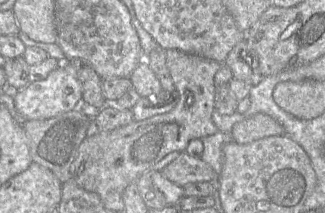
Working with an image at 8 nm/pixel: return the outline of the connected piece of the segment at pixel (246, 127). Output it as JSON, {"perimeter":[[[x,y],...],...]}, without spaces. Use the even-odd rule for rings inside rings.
{"perimeter":[[[258,113],[236,123],[230,134],[233,141],[248,144],[265,137],[284,135],[284,128],[271,116]]]}

